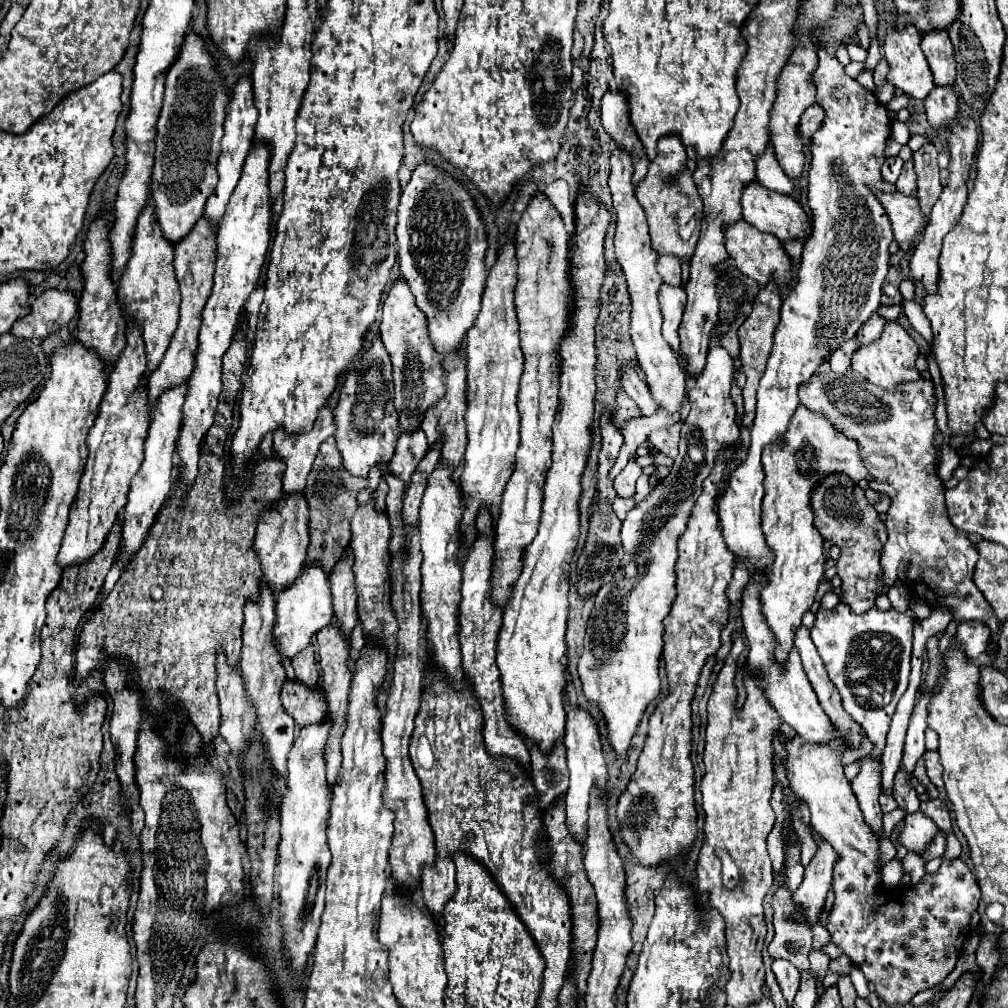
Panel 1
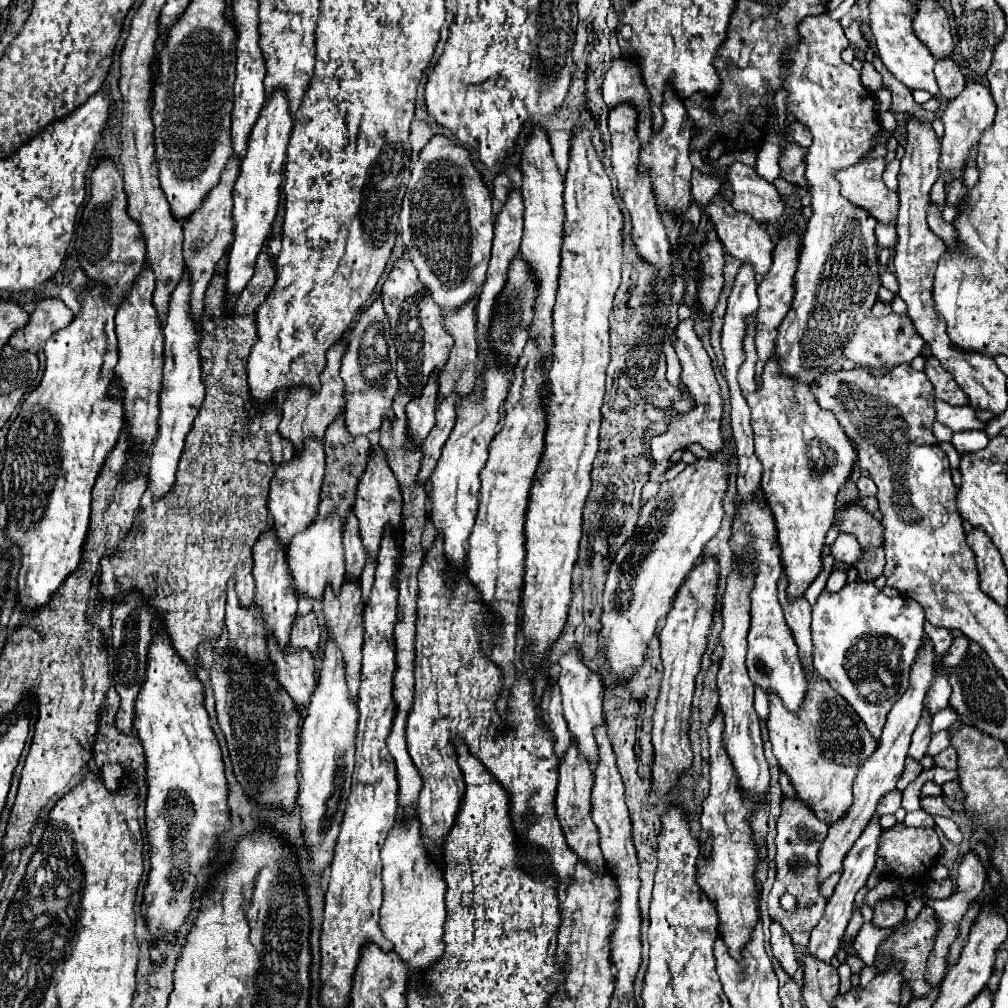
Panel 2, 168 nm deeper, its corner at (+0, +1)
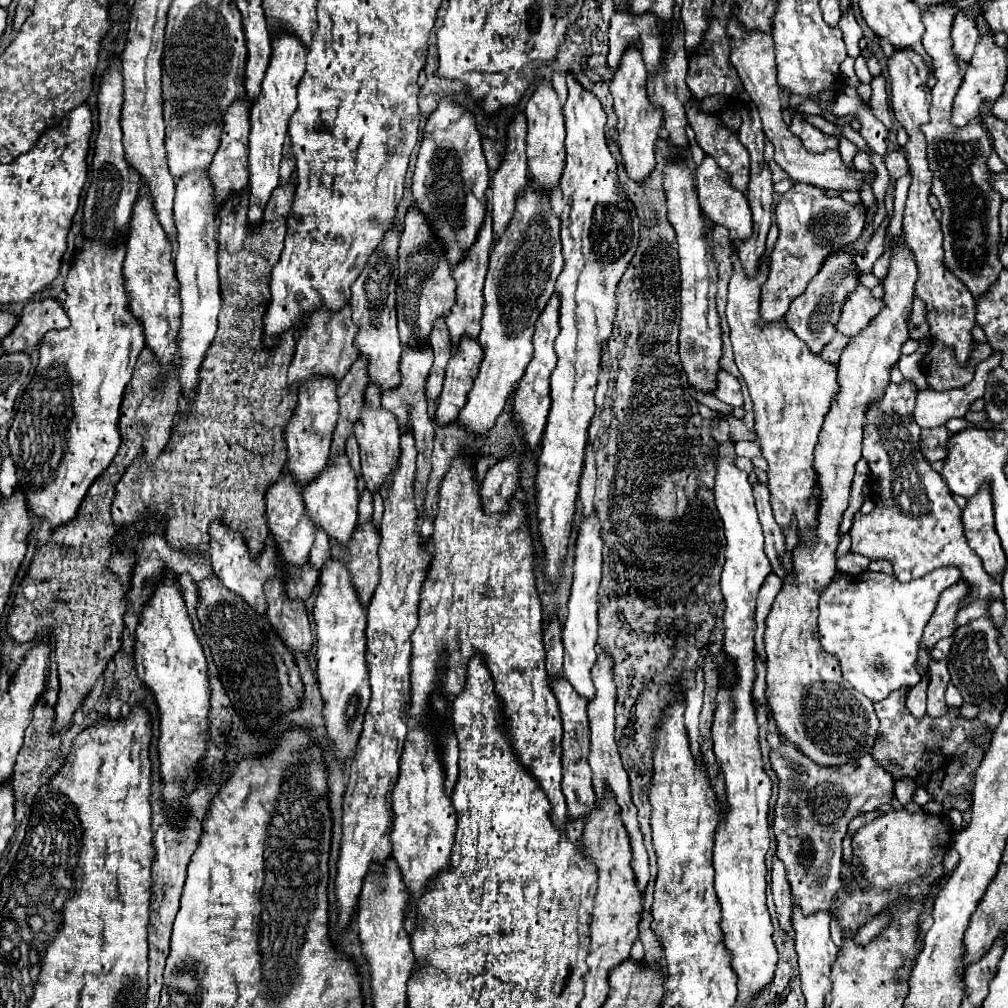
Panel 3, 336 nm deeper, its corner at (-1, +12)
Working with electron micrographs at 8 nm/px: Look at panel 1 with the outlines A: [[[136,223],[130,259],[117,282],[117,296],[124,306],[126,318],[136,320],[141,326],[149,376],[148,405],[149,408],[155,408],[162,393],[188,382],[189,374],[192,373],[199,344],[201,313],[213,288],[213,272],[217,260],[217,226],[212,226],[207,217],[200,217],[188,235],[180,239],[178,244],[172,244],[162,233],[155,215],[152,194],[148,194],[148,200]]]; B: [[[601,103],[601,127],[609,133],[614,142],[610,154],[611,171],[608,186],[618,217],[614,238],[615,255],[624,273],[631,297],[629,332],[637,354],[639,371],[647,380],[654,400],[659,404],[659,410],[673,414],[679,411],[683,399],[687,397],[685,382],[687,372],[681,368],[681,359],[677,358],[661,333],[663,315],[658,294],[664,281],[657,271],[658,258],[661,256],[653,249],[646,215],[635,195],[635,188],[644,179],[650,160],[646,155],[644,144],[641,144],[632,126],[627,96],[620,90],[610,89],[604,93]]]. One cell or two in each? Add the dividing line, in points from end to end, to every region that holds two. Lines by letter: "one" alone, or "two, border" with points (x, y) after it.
A: two, border (175, 244), (172, 264), (180, 294), (177, 324), (161, 361), (148, 375)
B: two, border (614, 146), (619, 145), (631, 156), (633, 173), (630, 179), (635, 187)

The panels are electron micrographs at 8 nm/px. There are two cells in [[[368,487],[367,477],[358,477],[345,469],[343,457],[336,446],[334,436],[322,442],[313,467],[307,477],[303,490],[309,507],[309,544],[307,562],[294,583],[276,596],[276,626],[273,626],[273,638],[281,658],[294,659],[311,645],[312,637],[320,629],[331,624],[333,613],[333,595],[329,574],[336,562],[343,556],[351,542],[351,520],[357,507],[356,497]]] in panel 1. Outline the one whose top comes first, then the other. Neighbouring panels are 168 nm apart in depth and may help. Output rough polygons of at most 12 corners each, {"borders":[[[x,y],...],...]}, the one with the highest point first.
{"borders":[[[322,442],[303,490],[307,562],[330,574],[351,542],[367,477]],[[305,562],[275,596],[273,638],[292,660],[335,616],[329,574]]]}

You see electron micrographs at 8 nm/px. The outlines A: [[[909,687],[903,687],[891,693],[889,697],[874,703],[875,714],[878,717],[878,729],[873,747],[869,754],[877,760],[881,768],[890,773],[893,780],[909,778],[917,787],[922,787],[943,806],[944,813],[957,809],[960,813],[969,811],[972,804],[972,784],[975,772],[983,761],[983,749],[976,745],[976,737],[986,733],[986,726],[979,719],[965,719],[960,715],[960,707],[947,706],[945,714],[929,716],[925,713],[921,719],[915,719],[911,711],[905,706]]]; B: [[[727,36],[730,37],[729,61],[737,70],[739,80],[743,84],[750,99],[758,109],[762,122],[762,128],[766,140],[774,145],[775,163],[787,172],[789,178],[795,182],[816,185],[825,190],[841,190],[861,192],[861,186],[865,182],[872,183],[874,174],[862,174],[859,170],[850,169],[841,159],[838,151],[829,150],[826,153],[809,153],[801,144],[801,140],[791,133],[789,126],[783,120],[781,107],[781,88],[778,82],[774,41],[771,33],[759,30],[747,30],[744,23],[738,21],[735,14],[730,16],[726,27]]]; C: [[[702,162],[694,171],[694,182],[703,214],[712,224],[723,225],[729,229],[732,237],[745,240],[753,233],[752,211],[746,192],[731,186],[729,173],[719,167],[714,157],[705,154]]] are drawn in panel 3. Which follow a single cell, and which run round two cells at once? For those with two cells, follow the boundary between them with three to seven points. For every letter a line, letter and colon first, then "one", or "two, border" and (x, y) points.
A: one
B: one
C: one

